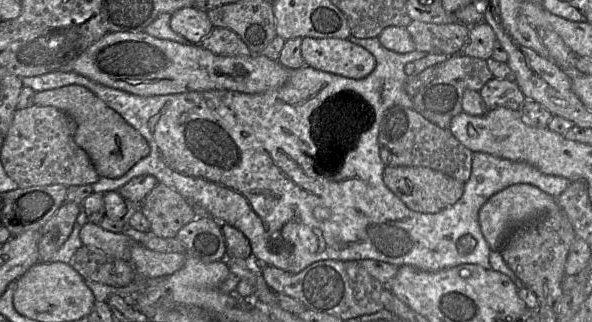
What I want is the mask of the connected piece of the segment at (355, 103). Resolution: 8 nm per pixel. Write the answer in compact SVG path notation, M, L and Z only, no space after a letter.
M351 35L348 39L352 43L368 50L376 59L375 69L365 78L347 78L304 65L302 68L289 70L289 77L284 85L260 94L245 94L231 90L209 90L156 96L138 96L122 90L104 86L88 79L87 77L69 71L53 71L39 76L24 77L21 78L21 80L23 86L32 88L34 92L51 90L72 84L80 85L92 92L107 106L115 110L147 141L150 151L146 157L142 158L126 174L119 178L112 179L100 177L96 183L91 185L93 192L107 193L111 191L118 191L123 185L135 177L141 175L152 175L158 180L159 184L166 185L177 191L194 207L203 211L205 213L204 215L209 215L218 222L229 224L241 231L250 242L252 256L262 266L271 265L286 272L296 274L311 264L323 260L359 261L373 259L393 264L398 267L410 265L417 269L429 272L435 272L462 264L478 264L484 269L491 269L489 261L491 248L482 234L478 221L479 210L482 205L497 192L519 183L536 186L540 190L557 199L557 197L567 188L571 181L561 176L544 174L536 167L526 162L511 161L484 152L473 152L470 177L465 183L462 197L455 204L437 213L420 213L409 209L386 187L383 182L383 171L386 166L380 158L378 134L382 118L389 108L393 106L403 106L412 109L414 107L413 97L410 97L405 90L408 76L404 72L404 67L407 63L419 60L428 54L418 50L414 50L409 53L394 52L386 49L380 43L378 37L357 38Z

